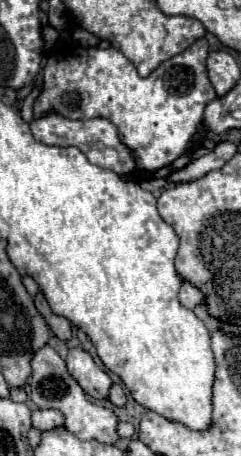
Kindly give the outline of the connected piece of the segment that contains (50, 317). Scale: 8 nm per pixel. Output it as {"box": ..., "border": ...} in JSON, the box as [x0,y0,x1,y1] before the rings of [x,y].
{"box":[34,291,72,341],"border":[[[38,291],[38,293],[36,293],[36,297],[34,297],[34,303],[36,303],[38,311],[42,313],[42,317],[46,319],[46,323],[50,325],[52,333],[54,333],[56,337],[60,337],[62,341],[68,341],[68,339],[72,337],[72,329],[70,329],[70,321],[68,321],[66,317],[60,317],[60,315],[52,313],[52,309],[48,307],[48,301],[44,299],[42,291]]]}

